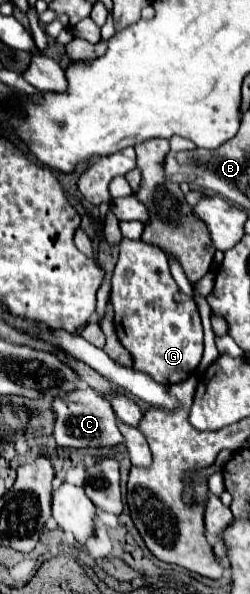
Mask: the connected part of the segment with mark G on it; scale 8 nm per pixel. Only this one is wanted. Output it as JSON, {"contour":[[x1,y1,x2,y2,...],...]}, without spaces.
{"contour":[[122,239,112,277,112,303,114,327,120,343,134,357,134,369,152,375,164,385,180,383,196,371,204,351,200,313,196,303,178,289,170,273,168,257,160,247]]}

